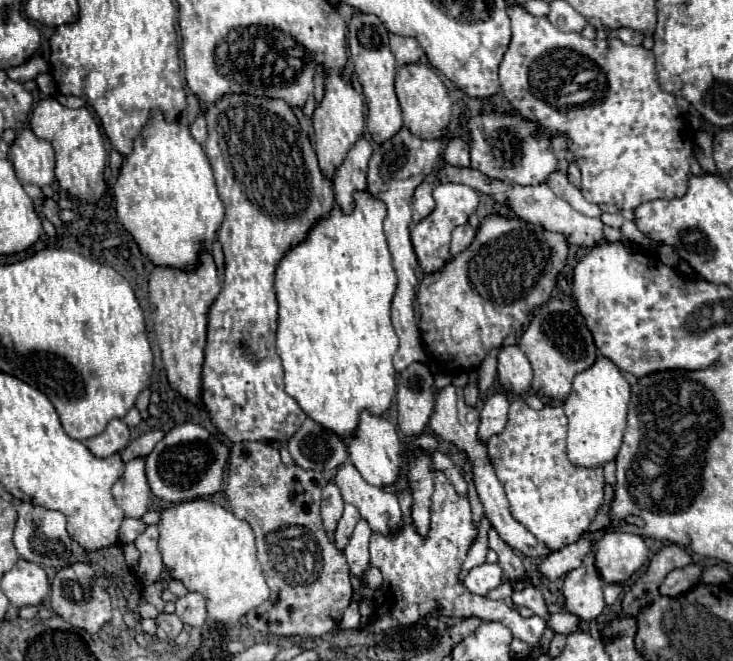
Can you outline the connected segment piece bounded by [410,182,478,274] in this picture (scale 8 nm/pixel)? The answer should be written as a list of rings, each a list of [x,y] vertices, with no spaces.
[[[448,182],[448,184],[438,184],[434,188],[434,200],[436,200],[436,208],[432,210],[432,214],[428,214],[424,220],[414,224],[414,228],[410,232],[414,254],[418,260],[418,270],[422,274],[432,274],[450,260],[450,234],[456,226],[466,224],[468,216],[476,210],[478,192],[470,186]]]

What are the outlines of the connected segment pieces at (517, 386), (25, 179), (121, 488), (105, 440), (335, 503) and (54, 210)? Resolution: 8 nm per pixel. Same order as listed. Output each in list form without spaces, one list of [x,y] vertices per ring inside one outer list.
[[[516,344],[498,350],[498,380],[508,392],[524,394],[530,390],[532,368],[526,354],[522,354]]]
[[[26,128],[18,132],[14,144],[10,146],[10,162],[16,168],[16,176],[22,184],[46,186],[54,182],[54,150],[48,140],[36,138],[36,134]]]
[[[138,456],[126,464],[124,476],[114,484],[112,494],[126,516],[142,518],[150,506],[150,486],[144,472],[144,458]]]
[[[114,418],[110,420],[110,424],[106,426],[106,430],[94,438],[86,440],[86,446],[90,448],[90,452],[98,458],[106,458],[114,452],[122,452],[130,442],[130,430],[128,426],[120,420]]]
[[[328,482],[324,486],[324,490],[322,490],[322,520],[324,520],[328,536],[334,534],[336,524],[338,524],[338,520],[342,516],[342,510],[344,510],[342,494],[340,494],[340,490],[338,490],[338,486],[334,482]]]
[[[46,198],[44,206],[42,206],[42,212],[44,212],[44,216],[46,216],[54,226],[60,226],[60,224],[62,224],[62,220],[58,218],[58,204],[56,204],[52,198]]]

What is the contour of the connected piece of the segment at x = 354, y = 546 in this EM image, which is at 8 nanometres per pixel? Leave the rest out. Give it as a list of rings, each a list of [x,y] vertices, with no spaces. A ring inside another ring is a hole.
[[[360,518],[360,522],[356,524],[354,528],[354,534],[344,550],[344,556],[348,560],[348,566],[352,570],[352,574],[356,576],[362,576],[362,572],[370,566],[368,562],[368,542],[370,542],[370,536],[372,536],[372,530],[368,526],[368,522],[364,518]]]

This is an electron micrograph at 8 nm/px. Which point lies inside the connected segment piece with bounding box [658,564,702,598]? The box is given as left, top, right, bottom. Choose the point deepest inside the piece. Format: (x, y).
(678, 581)

